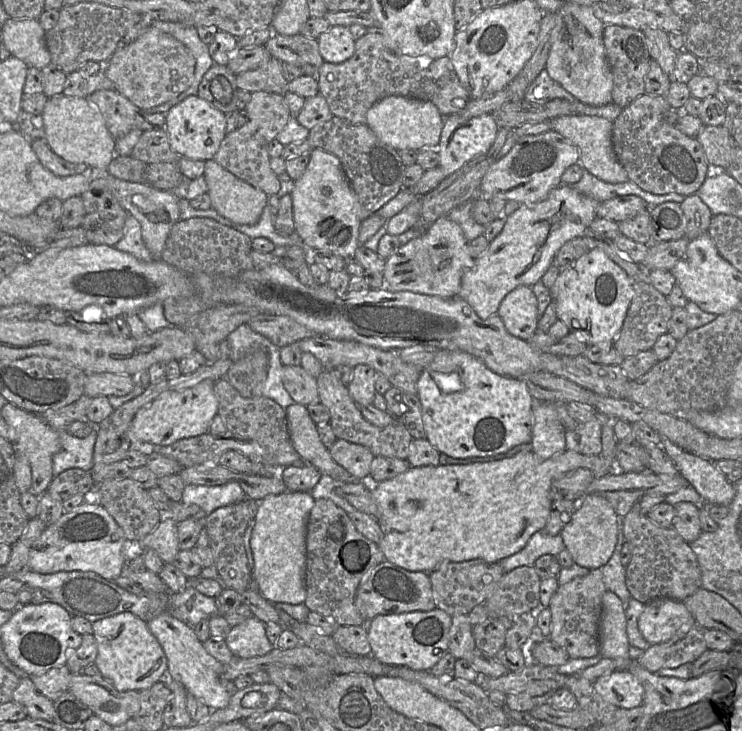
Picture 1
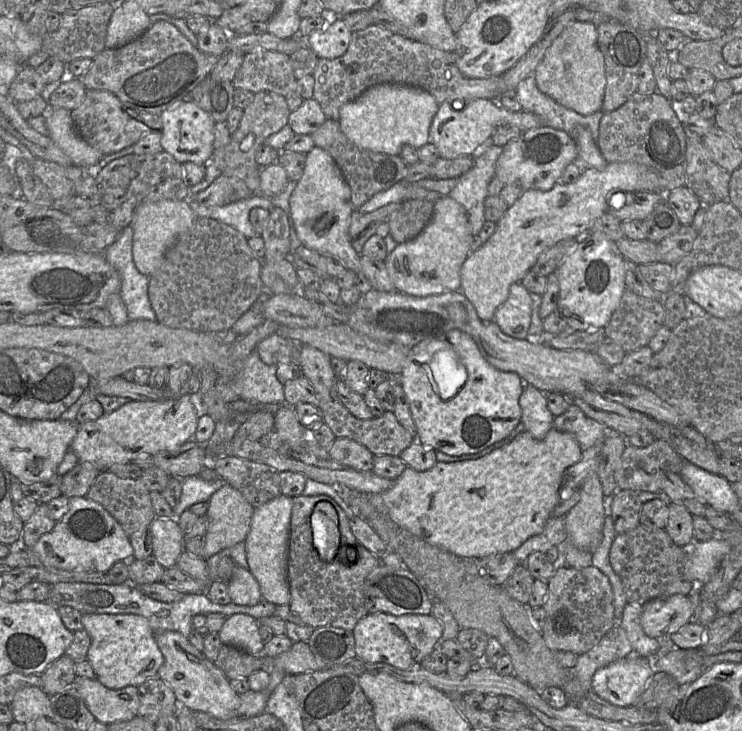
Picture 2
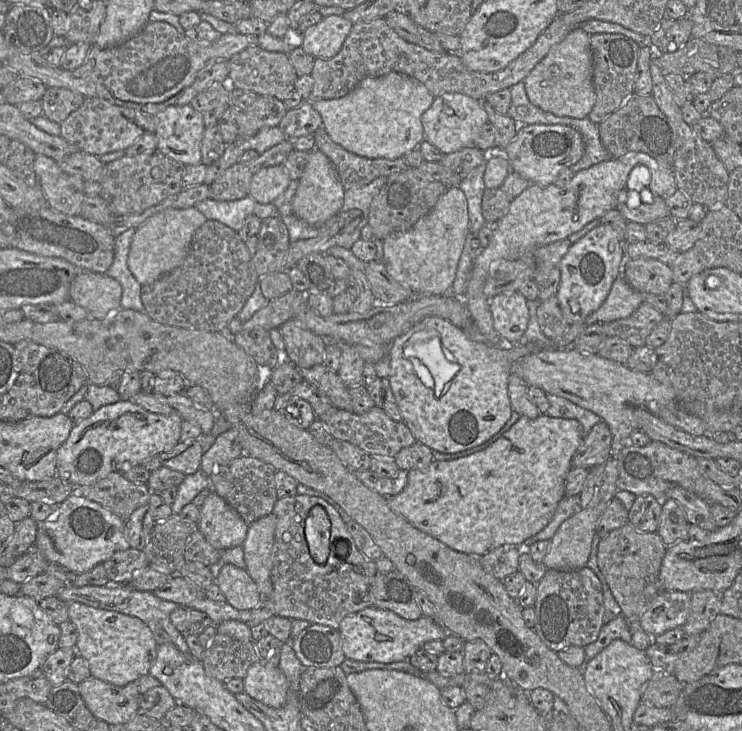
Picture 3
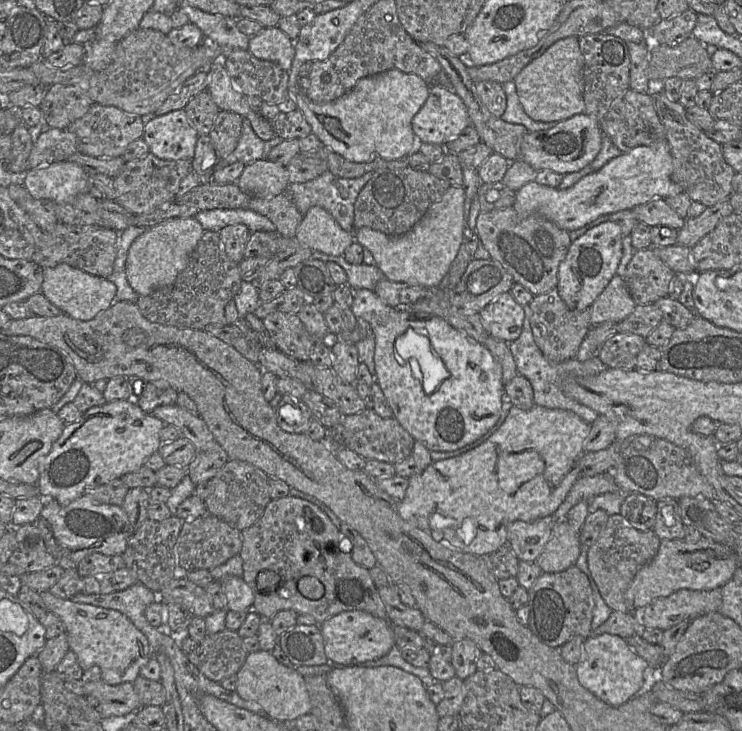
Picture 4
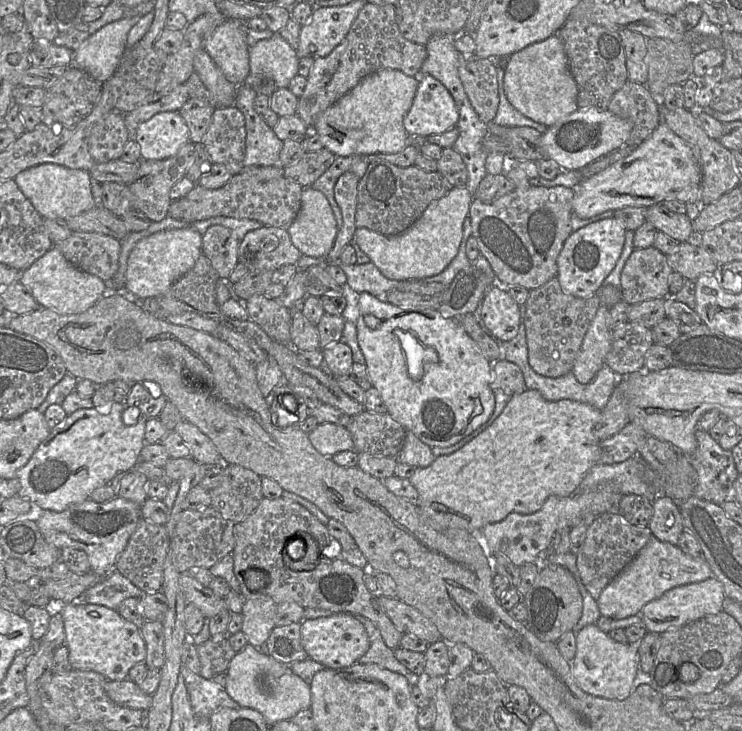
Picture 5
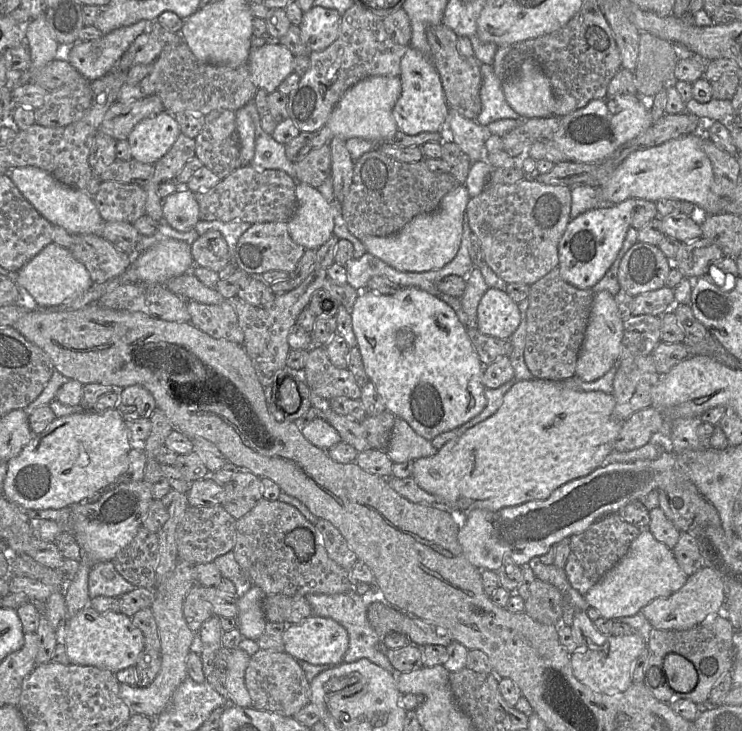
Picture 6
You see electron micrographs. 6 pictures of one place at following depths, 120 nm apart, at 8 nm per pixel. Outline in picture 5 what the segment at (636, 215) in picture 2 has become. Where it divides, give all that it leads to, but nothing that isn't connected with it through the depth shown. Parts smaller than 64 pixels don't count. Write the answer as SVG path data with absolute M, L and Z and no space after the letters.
M662 203L647 208L646 221L652 223L657 231L667 234L678 242L692 240L694 237L692 220L686 214L670 211Z

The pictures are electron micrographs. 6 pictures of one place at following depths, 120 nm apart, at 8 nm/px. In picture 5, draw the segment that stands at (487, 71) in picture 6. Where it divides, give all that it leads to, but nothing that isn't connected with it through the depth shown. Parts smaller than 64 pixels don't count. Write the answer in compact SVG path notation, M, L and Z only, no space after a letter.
M496 67L498 80L499 106L497 113L491 123L503 127L531 127L540 132L545 133L548 129L545 125L535 122L521 113L519 113L509 102L504 91L504 68Z

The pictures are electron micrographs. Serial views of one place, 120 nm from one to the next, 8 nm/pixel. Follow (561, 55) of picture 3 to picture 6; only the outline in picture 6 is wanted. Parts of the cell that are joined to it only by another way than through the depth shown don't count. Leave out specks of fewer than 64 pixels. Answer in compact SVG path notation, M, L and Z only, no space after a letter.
M526 59L502 82L508 104L522 118L553 115L554 94L549 78L535 59Z

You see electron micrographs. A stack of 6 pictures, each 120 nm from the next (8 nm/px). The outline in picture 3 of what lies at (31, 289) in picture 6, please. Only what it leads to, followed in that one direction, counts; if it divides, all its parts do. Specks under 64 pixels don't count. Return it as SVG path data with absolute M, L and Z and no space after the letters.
M83 271L70 286L69 300L87 310L89 318L103 319L121 308L122 286L106 274Z

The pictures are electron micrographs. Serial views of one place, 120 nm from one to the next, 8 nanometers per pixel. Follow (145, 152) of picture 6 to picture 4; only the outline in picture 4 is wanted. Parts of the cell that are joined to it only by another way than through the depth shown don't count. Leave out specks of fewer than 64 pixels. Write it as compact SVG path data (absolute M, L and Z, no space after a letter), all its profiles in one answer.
M184 109L171 111L160 116L146 117L142 139L147 143L149 152L163 160L192 160L199 135L188 119Z

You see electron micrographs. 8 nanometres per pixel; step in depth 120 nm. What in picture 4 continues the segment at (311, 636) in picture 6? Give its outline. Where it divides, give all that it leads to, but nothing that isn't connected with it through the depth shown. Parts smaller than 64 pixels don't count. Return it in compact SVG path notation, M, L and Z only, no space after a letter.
M365 611L341 612L318 625L328 663L346 667L358 665L386 655L395 646L392 626L387 621Z

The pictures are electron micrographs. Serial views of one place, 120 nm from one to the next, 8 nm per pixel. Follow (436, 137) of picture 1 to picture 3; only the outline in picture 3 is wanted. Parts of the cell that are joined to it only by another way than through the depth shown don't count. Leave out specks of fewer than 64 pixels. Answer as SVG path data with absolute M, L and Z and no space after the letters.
M399 72L364 78L348 95L310 101L321 115L322 127L345 150L369 159L395 160L419 147L425 139L422 115L435 96L415 78Z

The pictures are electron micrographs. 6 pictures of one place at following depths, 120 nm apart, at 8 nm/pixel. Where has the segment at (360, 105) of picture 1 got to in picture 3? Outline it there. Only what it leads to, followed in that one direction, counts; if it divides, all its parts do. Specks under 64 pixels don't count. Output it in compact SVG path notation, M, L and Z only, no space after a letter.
M560 14L552 21L536 42L507 67L497 72L482 73L467 68L459 53L429 51L409 43L389 27L385 18L353 26L339 53L331 59L316 58L311 73L313 88L308 101L338 99L348 95L364 78L380 77L399 72L423 83L433 96L444 93L461 93L478 101L502 89L510 89L523 82L531 70L548 54L551 47L560 43L574 28L564 24Z

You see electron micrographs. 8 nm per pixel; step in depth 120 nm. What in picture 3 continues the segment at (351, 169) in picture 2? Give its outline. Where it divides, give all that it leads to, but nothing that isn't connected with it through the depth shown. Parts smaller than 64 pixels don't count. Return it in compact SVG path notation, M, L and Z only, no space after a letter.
M322 126L313 135L315 149L323 152L331 160L345 190L358 189L378 177L388 177L409 168L404 157L395 160L369 159L351 153L335 143Z

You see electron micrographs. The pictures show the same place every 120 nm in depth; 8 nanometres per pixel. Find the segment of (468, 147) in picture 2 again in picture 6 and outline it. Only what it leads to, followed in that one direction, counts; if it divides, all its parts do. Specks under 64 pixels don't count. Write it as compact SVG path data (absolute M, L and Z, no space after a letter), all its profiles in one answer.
M409 45L400 63L401 95L393 108L398 131L408 135L439 131L449 111L440 76L432 61Z

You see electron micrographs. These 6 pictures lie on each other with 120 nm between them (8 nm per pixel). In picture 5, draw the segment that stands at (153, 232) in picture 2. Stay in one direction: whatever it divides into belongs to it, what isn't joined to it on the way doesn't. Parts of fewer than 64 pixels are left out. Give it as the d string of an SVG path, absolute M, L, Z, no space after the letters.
M193 227L164 230L140 240L132 249L125 276L125 290L134 299L146 299L166 292L187 273L202 254L202 235Z

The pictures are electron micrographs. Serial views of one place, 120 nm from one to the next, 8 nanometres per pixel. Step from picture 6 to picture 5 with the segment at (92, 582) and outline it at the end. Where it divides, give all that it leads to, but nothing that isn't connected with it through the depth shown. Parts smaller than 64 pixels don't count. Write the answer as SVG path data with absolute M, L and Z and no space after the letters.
M113 569L97 584L85 591L80 600L84 603L99 604L117 610L125 599L140 598L144 593L117 569Z

